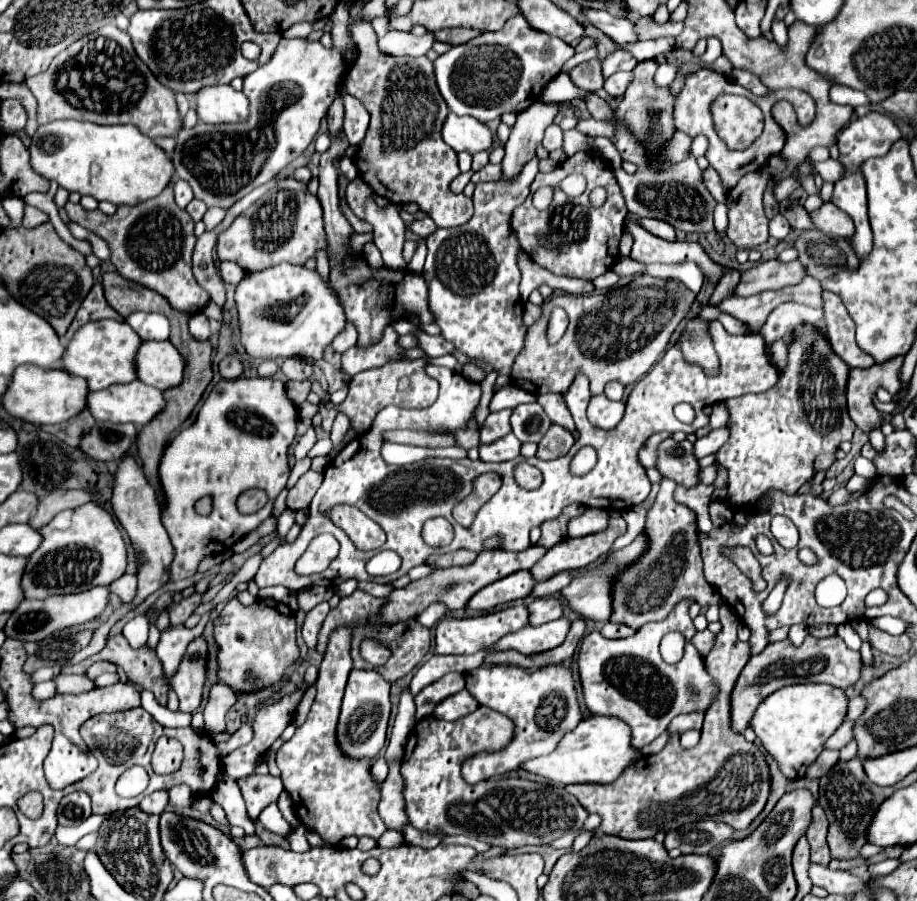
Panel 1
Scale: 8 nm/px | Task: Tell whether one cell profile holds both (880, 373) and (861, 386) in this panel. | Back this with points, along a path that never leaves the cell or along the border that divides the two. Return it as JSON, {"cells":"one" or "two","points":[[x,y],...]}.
{"cells":"one","points":[[870,381]]}

